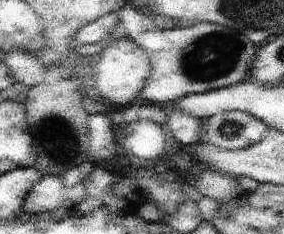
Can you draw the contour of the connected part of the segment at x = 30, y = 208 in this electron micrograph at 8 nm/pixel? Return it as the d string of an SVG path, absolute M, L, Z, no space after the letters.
M56 175L43 176L27 194L24 203L24 215L43 215L46 211L53 211L67 201L67 187L63 185L63 178Z

